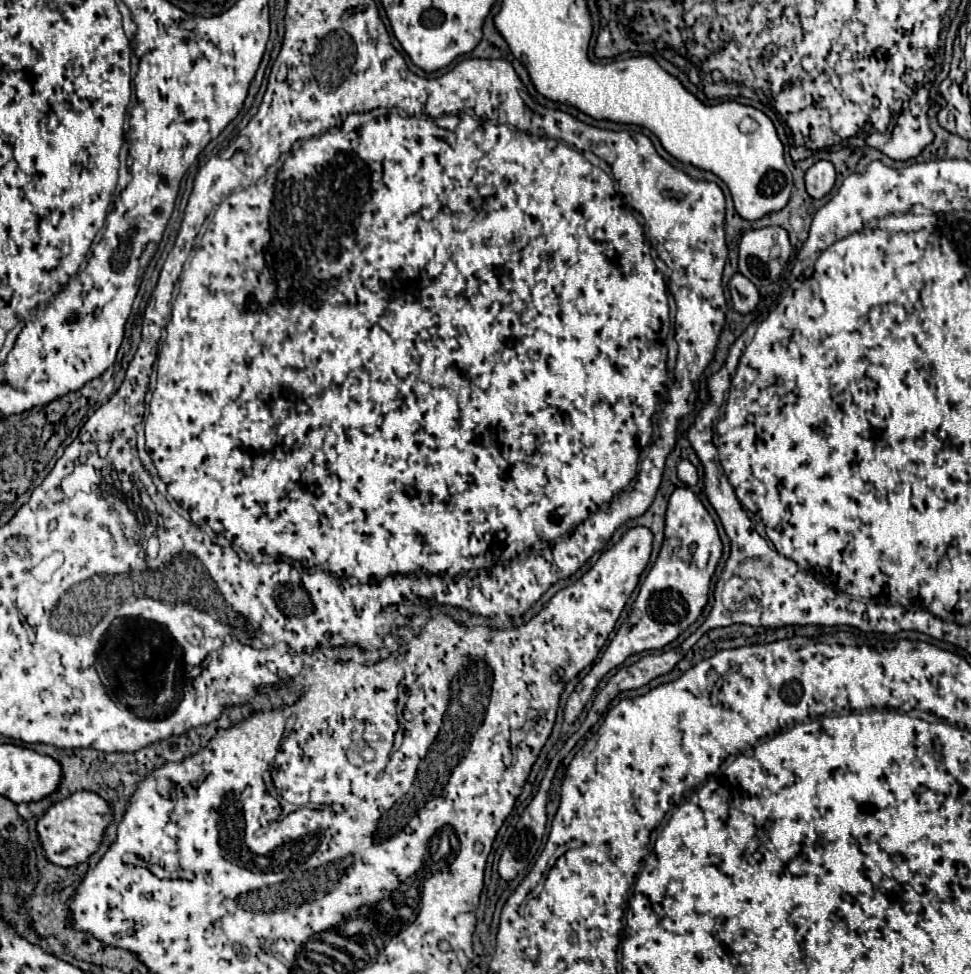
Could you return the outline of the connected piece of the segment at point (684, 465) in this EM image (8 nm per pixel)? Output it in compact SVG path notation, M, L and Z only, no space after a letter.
M683 460L679 464L679 480L685 482L687 486L695 486L697 480L699 480L699 474L697 474L697 468L689 462L689 460Z

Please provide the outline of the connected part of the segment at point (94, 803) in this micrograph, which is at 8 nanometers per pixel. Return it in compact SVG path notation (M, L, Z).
M75 792L75 796L53 804L37 822L37 832L47 858L57 866L75 866L97 852L105 828L113 820L113 810L107 800L93 792Z

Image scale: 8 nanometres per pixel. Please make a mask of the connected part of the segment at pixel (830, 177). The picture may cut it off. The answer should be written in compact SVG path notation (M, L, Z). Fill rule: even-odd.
M819 160L805 174L807 192L813 198L823 198L823 196L827 196L831 192L833 184L835 184L835 178L837 178L835 166L829 160Z

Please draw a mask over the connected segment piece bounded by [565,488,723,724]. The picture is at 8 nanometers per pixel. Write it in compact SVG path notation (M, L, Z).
M677 488L669 498L665 540L659 558L649 570L645 582L641 584L639 596L631 608L629 618L617 630L615 638L607 646L601 660L595 662L591 672L571 692L565 708L565 722L569 724L575 722L575 718L581 714L581 710L593 696L595 688L599 686L601 678L611 668L619 666L631 654L645 652L645 650L659 650L667 646L701 616L709 600L709 584L721 554L723 554L723 544L711 514L705 510L703 502L689 488Z

